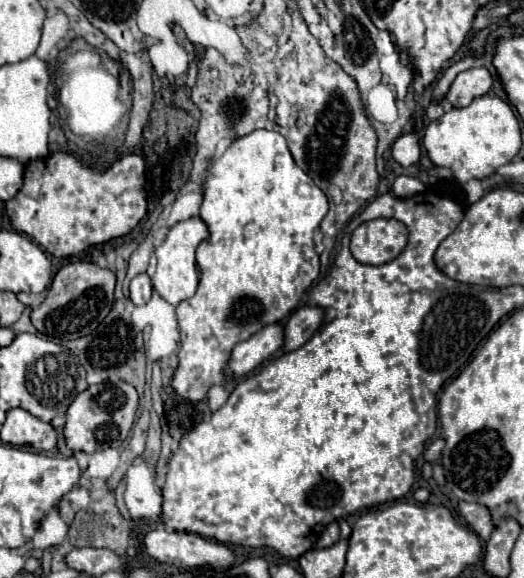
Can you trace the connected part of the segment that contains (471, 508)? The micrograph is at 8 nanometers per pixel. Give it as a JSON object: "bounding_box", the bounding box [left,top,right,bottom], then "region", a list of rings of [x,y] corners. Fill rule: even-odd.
{"bounding_box":[459,501,493,541],"region":[[[461,501],[459,503],[459,511],[461,515],[467,519],[467,523],[473,527],[473,531],[483,539],[487,541],[491,531],[493,531],[493,521],[491,521],[491,513],[485,505],[481,503],[467,503],[467,501]]]}

